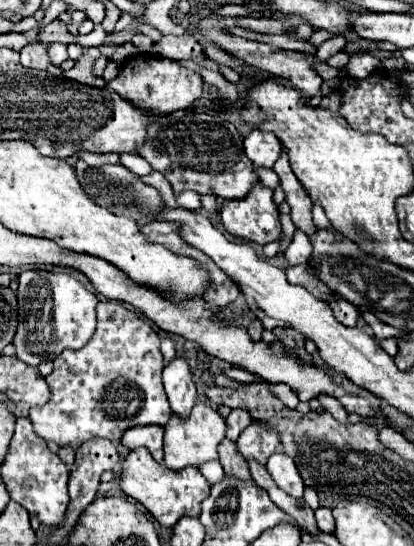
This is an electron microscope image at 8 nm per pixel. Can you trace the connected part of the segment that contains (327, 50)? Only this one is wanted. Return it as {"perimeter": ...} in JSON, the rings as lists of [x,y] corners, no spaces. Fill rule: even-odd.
{"perimeter":[[[343,35],[334,36],[327,41],[323,42],[317,51],[320,51],[320,60],[326,60],[330,56],[341,51],[346,45],[346,39]]]}

